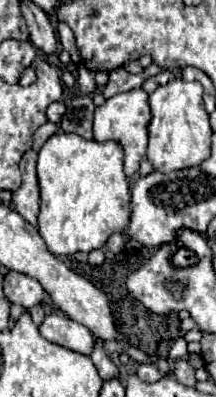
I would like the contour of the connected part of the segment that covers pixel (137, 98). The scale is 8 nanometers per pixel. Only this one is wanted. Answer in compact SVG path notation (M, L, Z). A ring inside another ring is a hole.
M133 89L127 93L119 93L107 99L101 107L95 109L95 125L93 125L93 139L97 143L115 141L123 147L125 153L125 175L133 177L139 171L139 163L147 151L147 123L151 119L147 93L143 89Z

